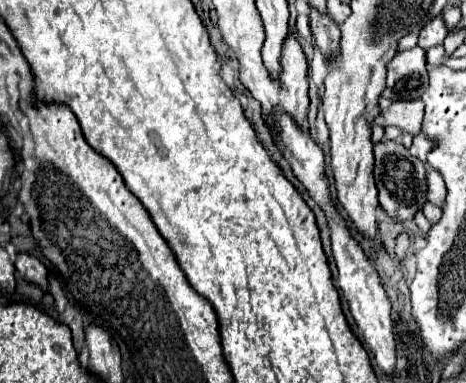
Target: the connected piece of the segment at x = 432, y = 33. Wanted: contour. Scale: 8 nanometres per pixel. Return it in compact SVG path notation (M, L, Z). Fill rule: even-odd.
M441 16L433 18L431 22L427 22L423 26L423 30L419 32L419 46L423 50L429 50L431 46L437 46L437 44L443 44L447 36L447 28L445 28L445 22Z

